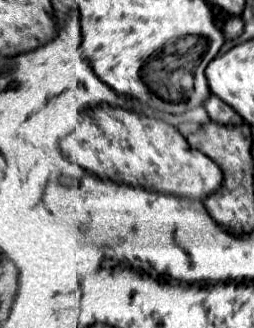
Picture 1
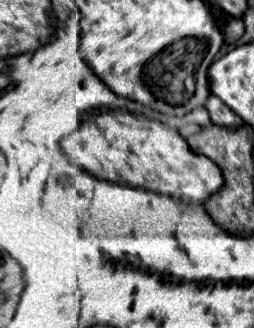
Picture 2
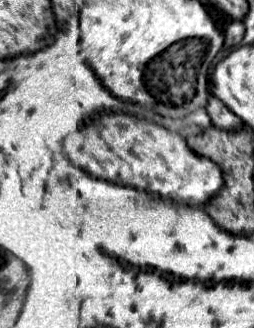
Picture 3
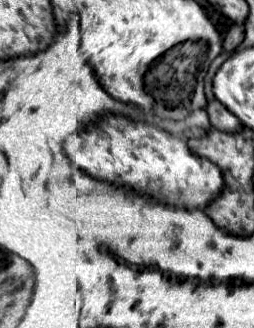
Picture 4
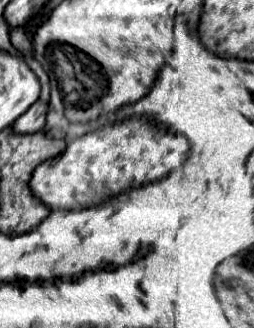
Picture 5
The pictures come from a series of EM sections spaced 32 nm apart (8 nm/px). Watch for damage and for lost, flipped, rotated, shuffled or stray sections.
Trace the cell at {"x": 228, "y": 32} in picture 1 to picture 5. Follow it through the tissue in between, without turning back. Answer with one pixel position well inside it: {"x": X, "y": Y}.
{"x": 19, "y": 41}

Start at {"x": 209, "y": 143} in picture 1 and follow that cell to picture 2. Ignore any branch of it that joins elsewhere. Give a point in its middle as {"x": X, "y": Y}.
{"x": 232, "y": 209}

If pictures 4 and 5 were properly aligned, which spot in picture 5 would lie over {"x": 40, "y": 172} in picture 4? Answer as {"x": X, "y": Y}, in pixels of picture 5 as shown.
{"x": 213, "y": 172}

